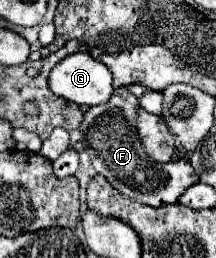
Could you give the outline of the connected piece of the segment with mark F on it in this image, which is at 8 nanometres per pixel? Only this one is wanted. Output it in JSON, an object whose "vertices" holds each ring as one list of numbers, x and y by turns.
{"vertices":[[126,88,114,90,114,98,110,98,108,104,94,106,84,114,82,142,86,146,86,152,90,154,94,170,102,174,118,190,118,194,154,208,174,204,190,186,200,182,198,174,188,160,158,164,154,158,144,154,136,126,138,108,140,102,134,94,130,94]]}

